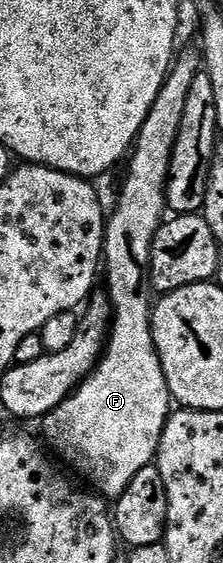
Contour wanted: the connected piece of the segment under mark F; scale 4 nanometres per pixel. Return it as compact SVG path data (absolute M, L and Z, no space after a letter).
M179 52L164 87L160 87L160 95L156 95L156 103L152 103L152 111L148 111L148 119L144 119L144 127L140 127L138 138L135 139L133 150L128 157L130 166L126 169L126 182L118 193L118 206L115 207L114 214L109 214L106 223L104 281L106 277L105 288L110 294L110 304L114 307L114 319L110 326L106 350L103 351L98 366L78 384L78 388L40 421L43 433L41 436L45 444L55 454L58 452L64 460L71 461L75 471L80 476L87 477L95 485L91 486L106 499L117 499L128 487L128 483L136 479L136 474L144 471L144 467L148 467L157 458L166 420L172 412L170 388L154 346L150 326L152 286L148 274L154 240L168 213L166 184L170 174L172 151L184 123L192 83L196 83L196 75L203 72L203 69L204 57L201 52Z

